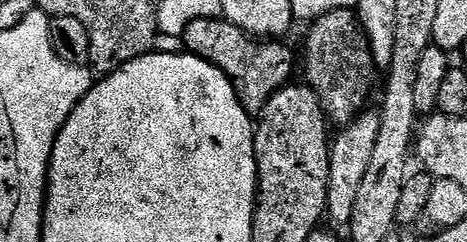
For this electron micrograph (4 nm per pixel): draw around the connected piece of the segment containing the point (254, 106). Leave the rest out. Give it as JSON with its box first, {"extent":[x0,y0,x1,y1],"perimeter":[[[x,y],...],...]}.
{"extent":[181,16,294,115],"perimeter":[[[221,16],[205,17],[188,23],[181,38],[185,52],[210,61],[233,83],[238,90],[242,106],[251,115],[261,113],[263,105],[268,99],[272,99],[272,95],[276,95],[276,91],[291,84],[294,53],[285,45],[287,43],[285,40],[252,37]]]}

